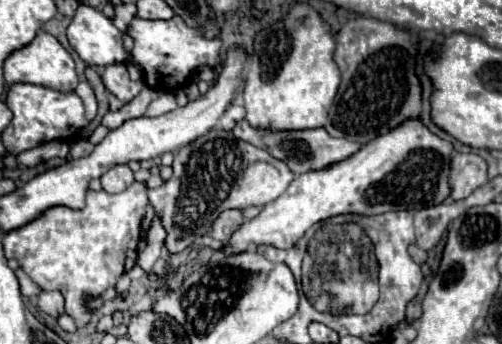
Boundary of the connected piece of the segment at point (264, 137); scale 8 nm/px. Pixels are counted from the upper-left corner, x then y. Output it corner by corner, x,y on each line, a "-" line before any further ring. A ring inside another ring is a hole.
239,121
235,125
235,129
233,129
233,135
237,139
249,141
255,147
261,147
267,153
271,153
273,157
285,161
287,167
295,175
301,175
305,171
317,171
317,169
323,169
323,167
327,167
331,163
343,161
349,155
353,155
355,151
359,151
359,147
361,147
359,143
353,143
353,141
347,141
347,139
337,139
337,137
327,135
327,131
323,127
321,129
303,129
303,131
271,131
271,129
255,129
247,121

